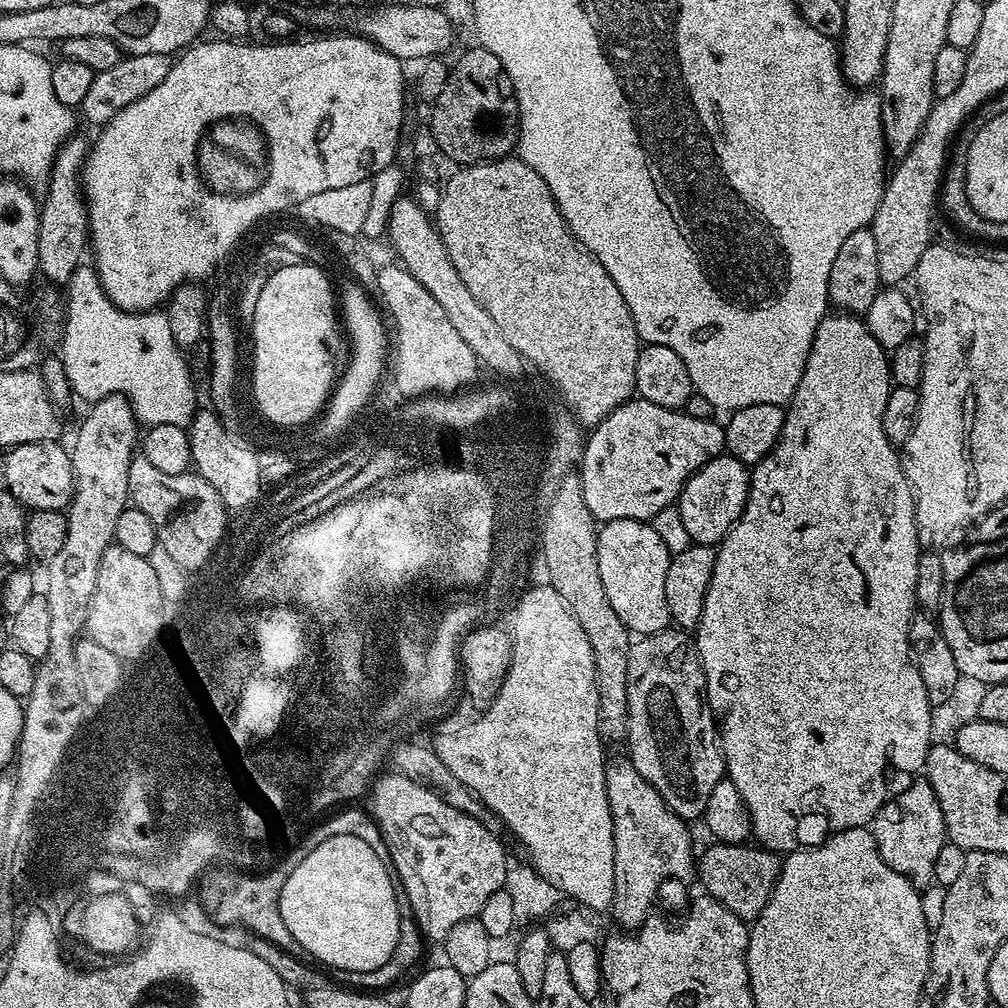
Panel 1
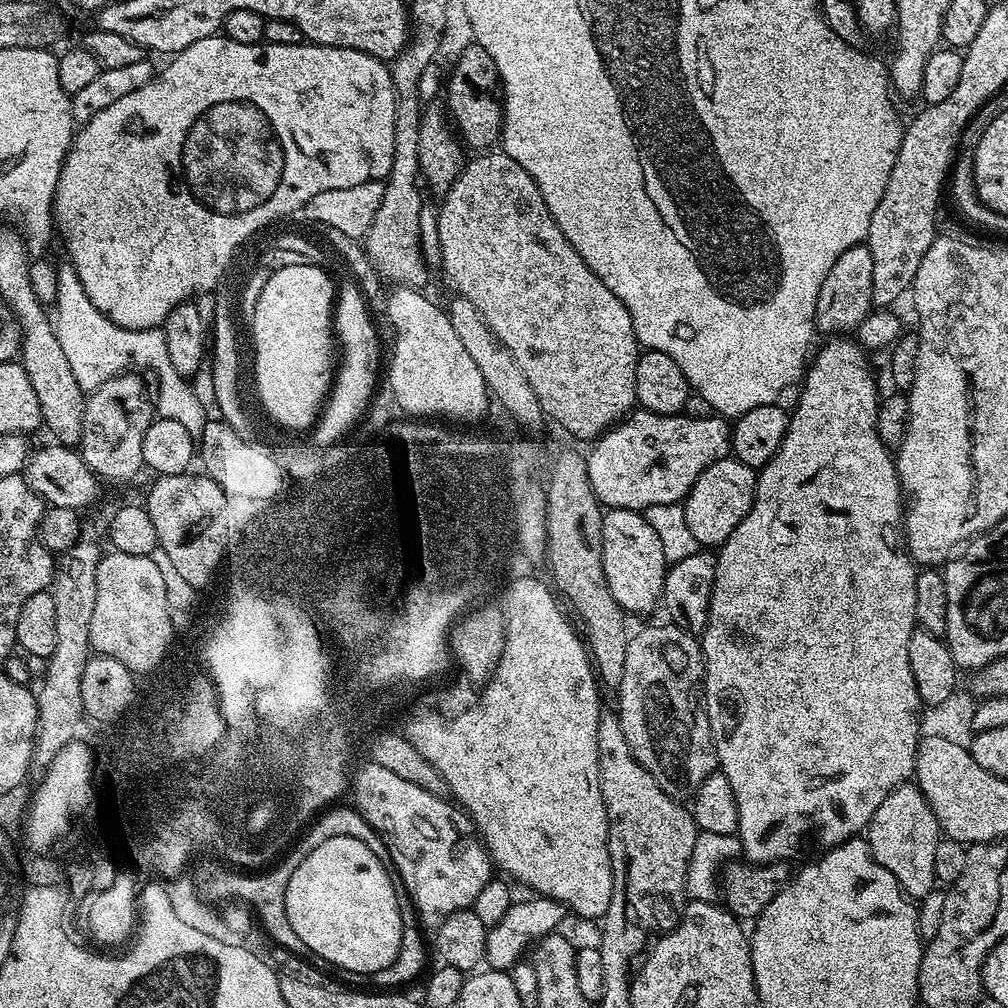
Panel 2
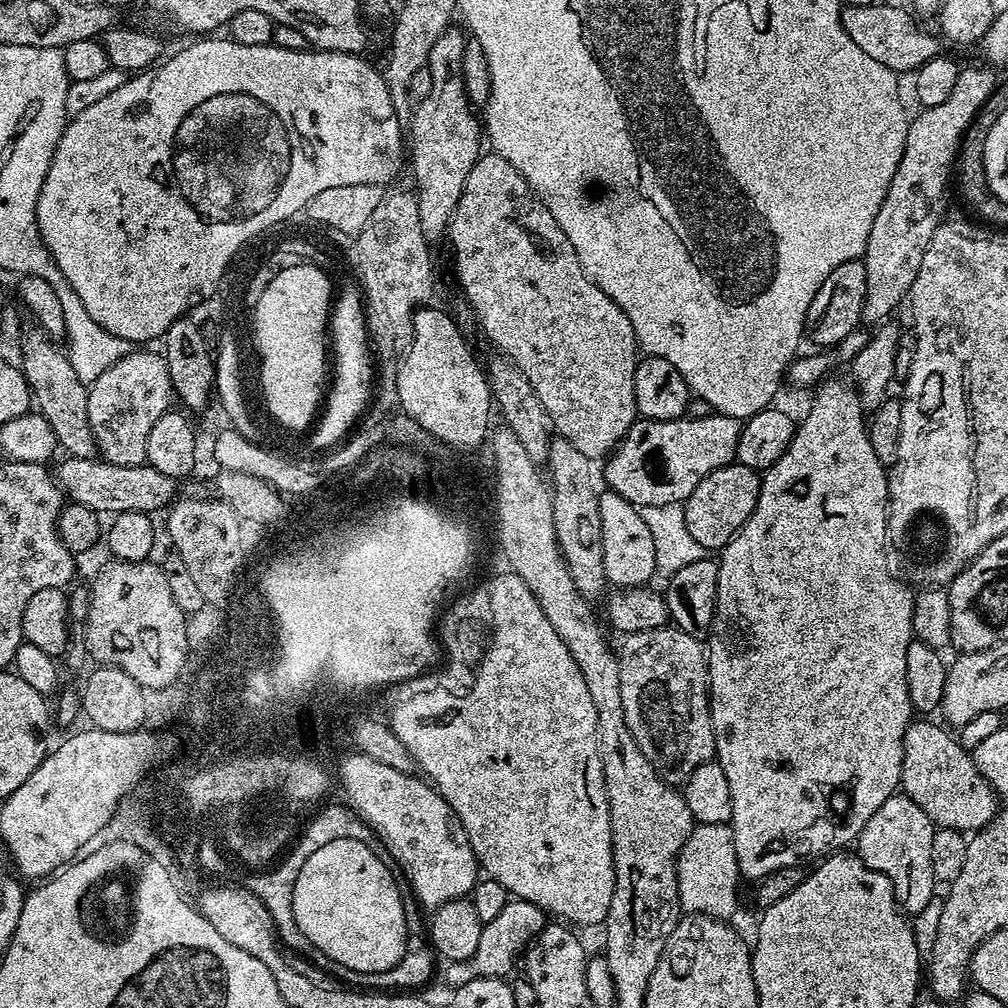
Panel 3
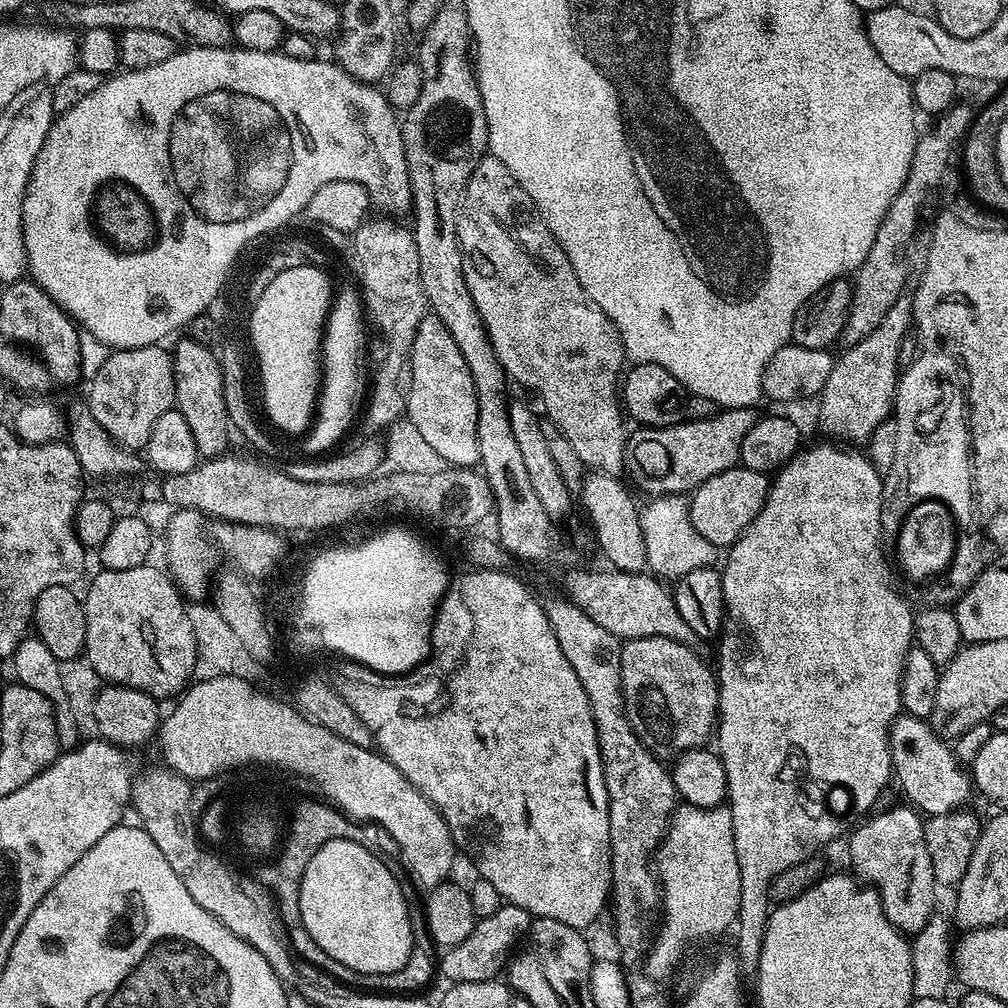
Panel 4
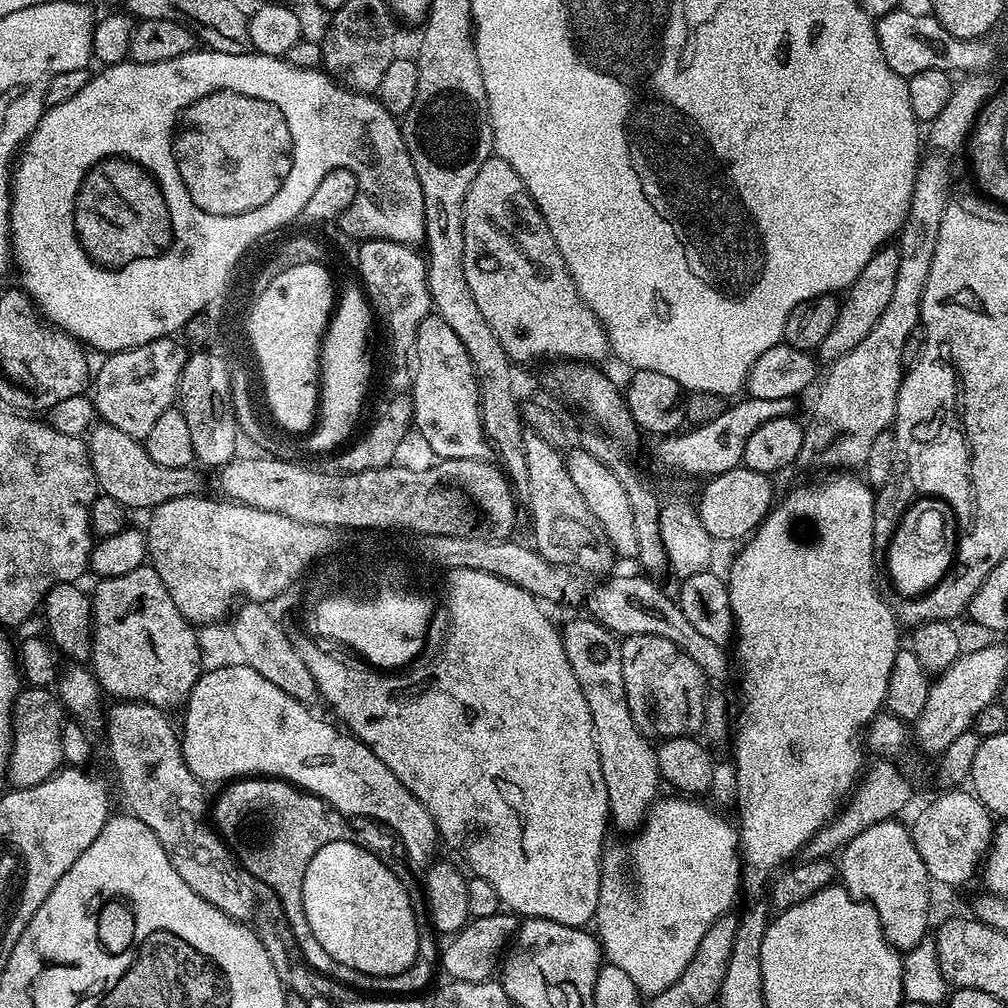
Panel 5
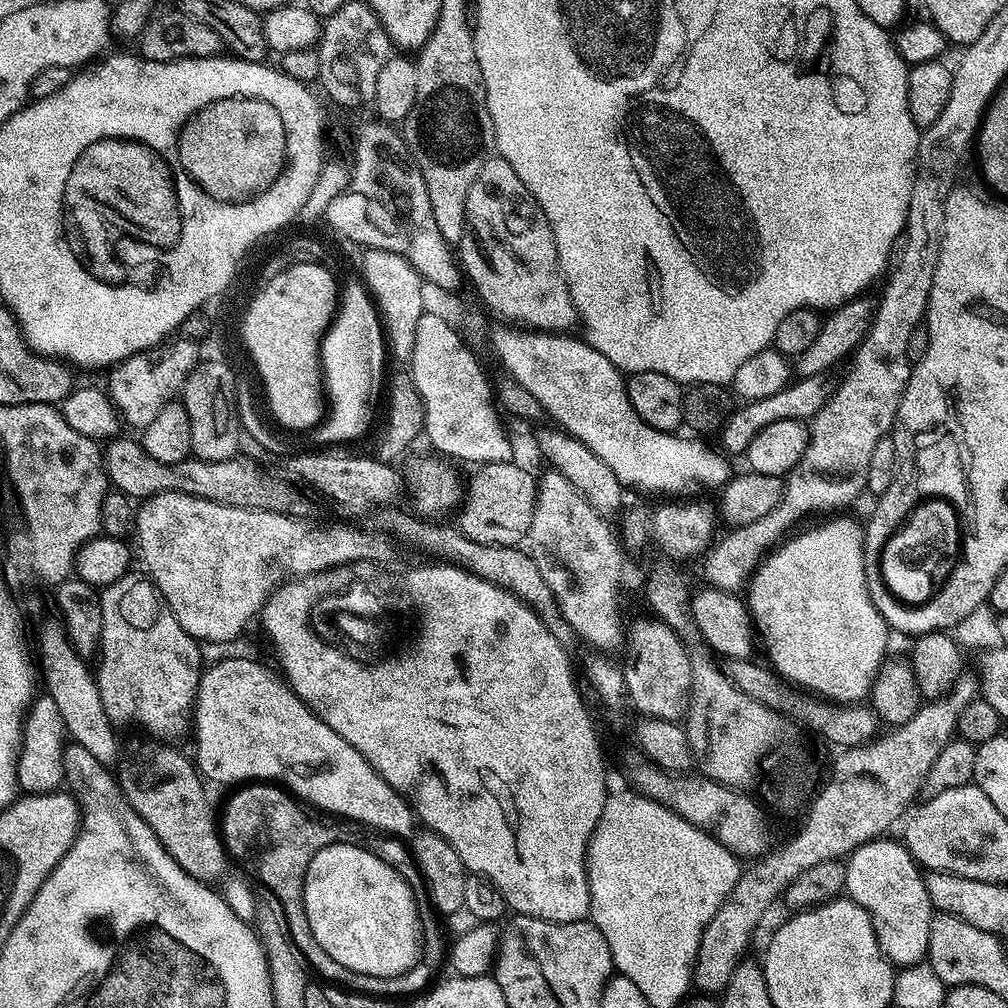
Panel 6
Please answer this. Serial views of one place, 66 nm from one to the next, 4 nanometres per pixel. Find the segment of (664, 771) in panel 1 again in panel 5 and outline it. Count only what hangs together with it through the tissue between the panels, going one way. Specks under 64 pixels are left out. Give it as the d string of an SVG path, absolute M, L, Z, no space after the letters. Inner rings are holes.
M638 634L626 636L620 640L622 650L622 678L626 682L626 702L630 706L630 714L641 732L649 738L660 736L661 741L673 740L679 736L692 736L704 727L704 684L706 678L702 670L674 642L661 636Z

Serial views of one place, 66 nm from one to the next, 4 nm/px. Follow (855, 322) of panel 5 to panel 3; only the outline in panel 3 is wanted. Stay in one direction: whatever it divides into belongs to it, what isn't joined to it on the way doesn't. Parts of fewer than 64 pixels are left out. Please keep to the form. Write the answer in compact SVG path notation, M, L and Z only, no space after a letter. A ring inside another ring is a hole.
M983 66L984 68L967 68L961 67L958 74L958 82L954 85L953 92L946 97L946 102L942 102L939 106L930 106L929 108L920 108L917 111L917 116L911 117L908 125L908 133L906 134L906 146L902 150L902 158L898 162L898 170L894 170L894 178L890 178L890 186L886 190L886 198L882 198L882 206L878 206L878 214L874 214L874 222L868 225L868 241L866 242L866 250L862 253L862 259L866 266L866 300L864 309L862 310L862 321L868 326L879 326L889 319L888 316L900 303L909 299L912 287L914 286L914 278L918 278L918 270L922 266L922 254L926 254L926 246L930 246L930 238L934 238L934 230L942 223L944 212L944 191L947 190L948 184L950 188L950 177L954 172L956 162L956 154L960 151L960 142L964 138L964 131L972 125L973 118L978 114L978 110L990 98L990 94L996 91L998 76L991 67Z

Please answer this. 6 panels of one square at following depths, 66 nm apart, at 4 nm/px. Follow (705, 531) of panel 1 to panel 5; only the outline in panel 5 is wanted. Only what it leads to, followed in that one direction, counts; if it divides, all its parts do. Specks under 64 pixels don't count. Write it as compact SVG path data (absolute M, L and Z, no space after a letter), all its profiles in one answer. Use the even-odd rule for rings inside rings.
M743 466L726 470L711 477L698 501L698 511L702 526L712 535L716 542L722 540L740 540L752 535L760 527L764 517L774 507L772 484L763 472L755 472Z

